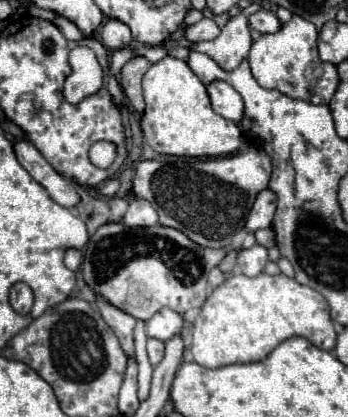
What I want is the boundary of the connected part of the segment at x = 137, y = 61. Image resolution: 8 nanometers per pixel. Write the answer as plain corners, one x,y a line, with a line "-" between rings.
134,57
120,71
120,85
124,89
124,95
130,99
130,103
134,105
134,109
138,113
144,113
144,97
142,97
140,81
142,81
142,77
150,65
152,63
146,61
144,57

